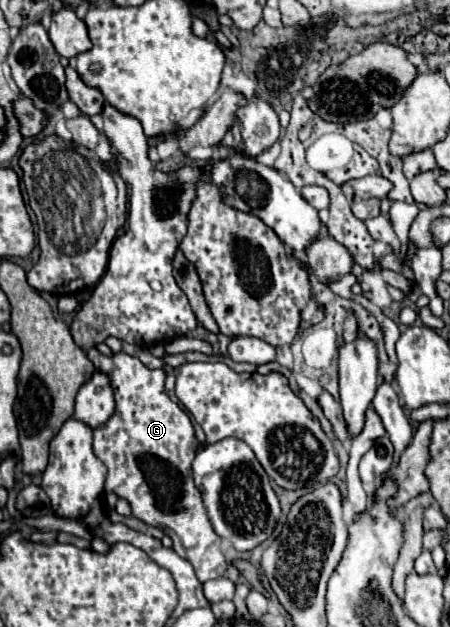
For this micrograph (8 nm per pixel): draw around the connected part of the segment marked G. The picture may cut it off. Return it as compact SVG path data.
M90 348L86 354L98 370L102 370L110 376L110 384L114 388L114 398L116 398L116 410L110 416L110 420L104 426L94 430L94 454L108 468L104 490L114 492L116 496L128 500L132 506L132 514L138 520L142 520L150 526L156 526L166 536L170 536L174 542L174 546L172 546L174 552L192 564L200 582L220 578L226 572L228 564L220 550L220 538L214 532L208 512L204 508L202 494L194 486L194 480L192 480L192 460L194 460L198 448L202 446L202 442L196 440L188 414L176 402L172 402L168 398L168 394L164 390L166 372L162 368L150 370L138 358L128 356L124 352L114 354L114 356L104 356L96 348Z

